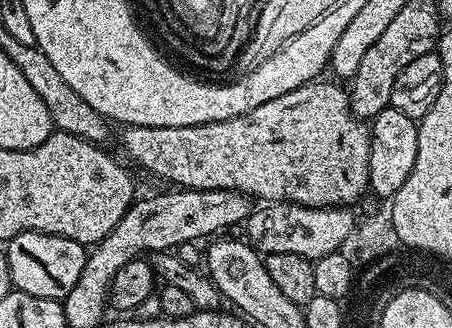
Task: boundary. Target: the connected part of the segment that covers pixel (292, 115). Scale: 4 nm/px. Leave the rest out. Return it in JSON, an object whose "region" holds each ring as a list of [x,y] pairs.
{"region":[[[316,80],[297,88],[293,92],[285,92],[285,96],[277,96],[277,100],[269,100],[261,104],[261,108],[253,108],[253,112],[245,112],[241,116],[233,116],[229,120],[210,122],[209,124],[197,124],[196,126],[182,126],[181,128],[153,128],[152,126],[128,126],[122,132],[123,146],[127,154],[135,162],[140,162],[151,174],[159,178],[168,178],[171,184],[184,190],[238,190],[240,194],[246,194],[252,199],[262,200],[264,203],[296,202],[302,206],[346,206],[350,207],[364,193],[368,193],[369,187],[369,148],[371,147],[371,135],[368,127],[351,110],[351,95],[343,90],[334,81],[323,82]]]}

